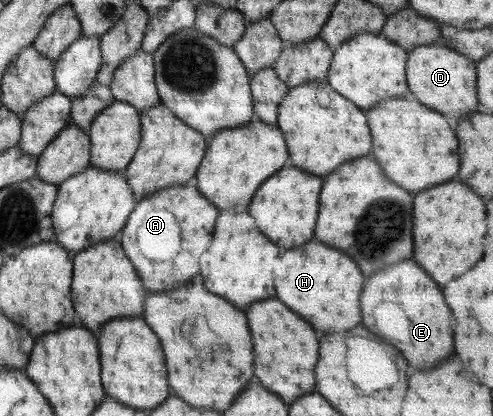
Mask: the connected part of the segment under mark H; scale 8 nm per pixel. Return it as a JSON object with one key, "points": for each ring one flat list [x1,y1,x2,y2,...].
{"points":[[315,240,282,251,278,263,274,263,274,299,296,311,316,331,346,331,360,323,358,295,362,281,364,277,350,257]]}

